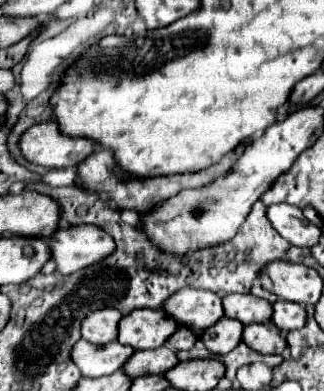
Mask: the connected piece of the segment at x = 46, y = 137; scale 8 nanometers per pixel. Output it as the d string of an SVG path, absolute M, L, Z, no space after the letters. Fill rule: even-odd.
M49 121L29 127L19 139L19 149L21 155L33 165L67 169L79 165L97 147L95 143L87 143L87 139L71 139L67 135L59 135L55 121Z

